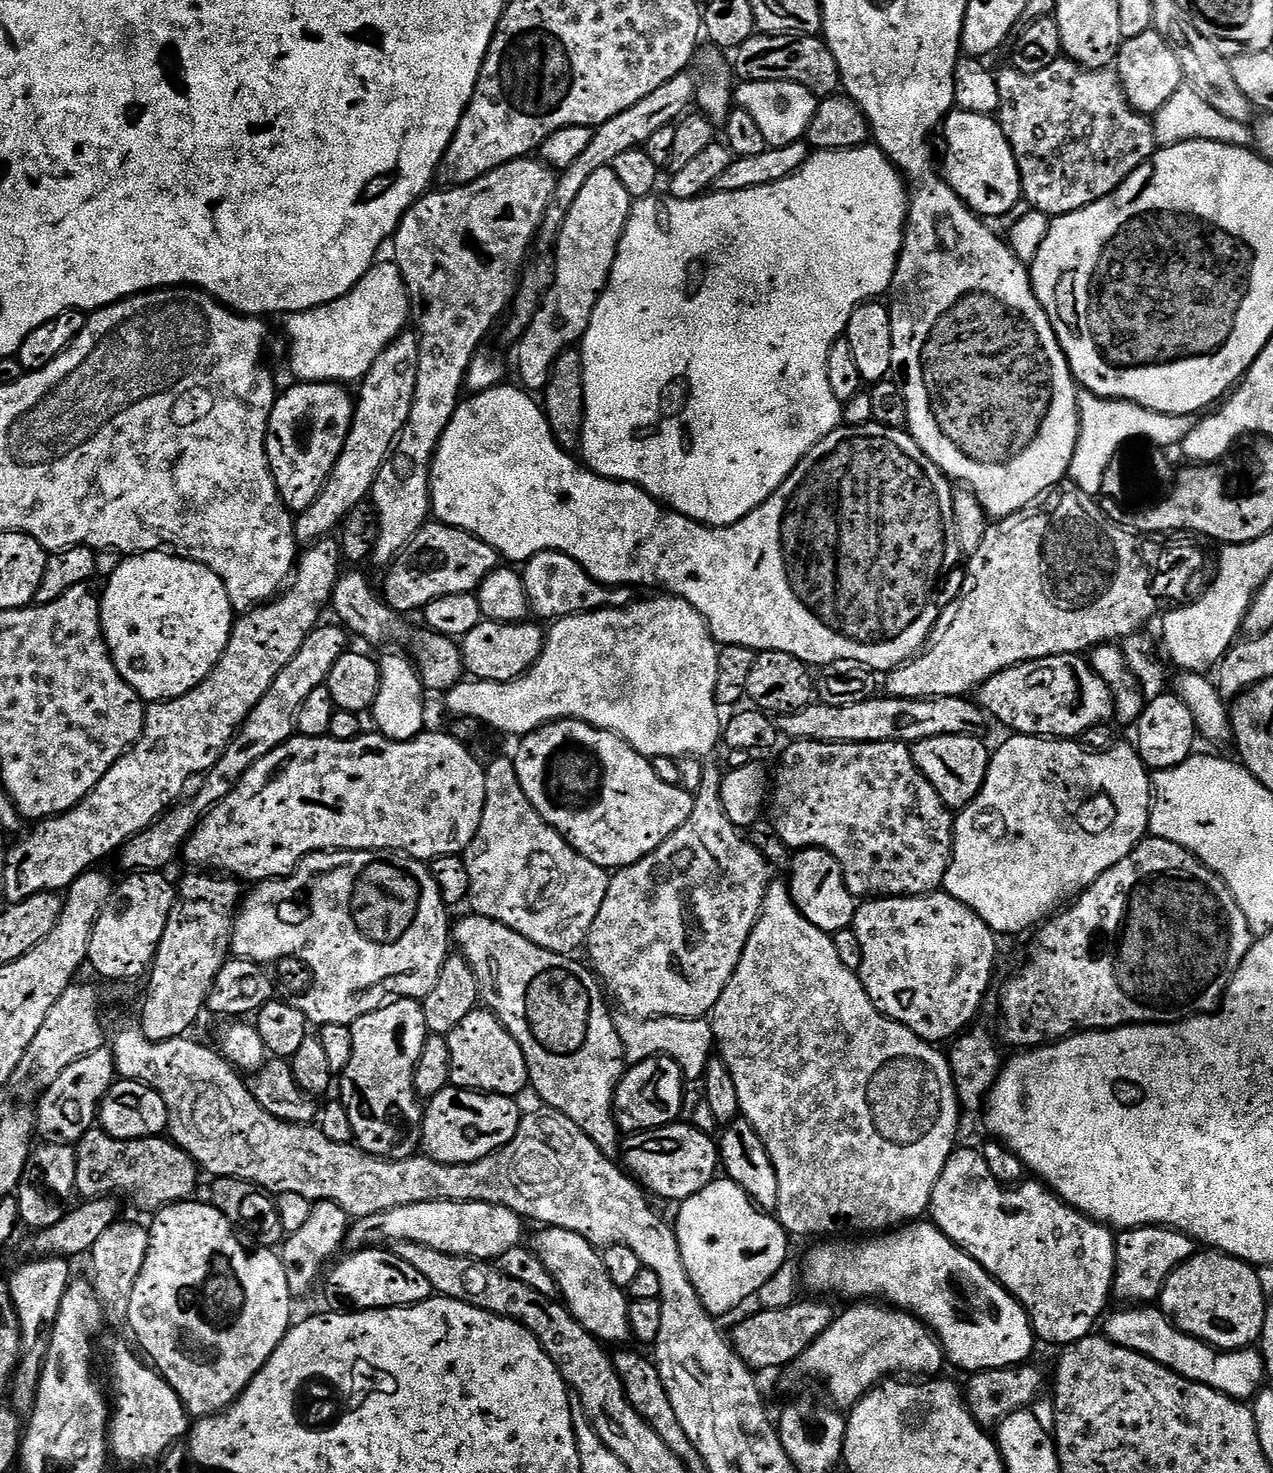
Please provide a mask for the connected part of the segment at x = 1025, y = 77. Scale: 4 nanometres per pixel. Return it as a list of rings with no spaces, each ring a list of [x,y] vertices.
[[[1061,58],[1050,62],[1050,66],[1046,66],[1046,70],[1041,70],[1038,74],[1022,74],[1017,68],[1005,66],[1004,69],[999,69],[996,72],[996,81],[998,82],[998,98],[1000,99],[998,119],[1004,131],[1004,136],[1014,150],[1014,158],[1020,171],[1020,190],[1023,199],[1026,201],[1026,204],[1028,200],[1027,207],[1029,209],[1042,212],[1049,218],[1077,212],[1102,198],[1106,198],[1115,188],[1122,186],[1122,182],[1126,182],[1126,178],[1130,178],[1130,174],[1134,174],[1134,170],[1141,168],[1158,150],[1151,119],[1130,106],[1130,102],[1124,93],[1124,88],[1120,84],[1120,78],[1115,71],[1107,68],[1089,70],[1082,67],[1081,64],[1074,63],[1072,60]]]

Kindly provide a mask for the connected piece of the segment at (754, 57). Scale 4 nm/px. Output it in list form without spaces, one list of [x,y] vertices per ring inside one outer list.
[[[757,34],[751,36],[749,40],[742,42],[740,48],[735,49],[734,72],[744,82],[749,80],[794,82],[798,86],[806,86],[806,90],[810,90],[818,98],[837,95],[842,88],[838,62],[834,62],[834,54],[819,35]]]

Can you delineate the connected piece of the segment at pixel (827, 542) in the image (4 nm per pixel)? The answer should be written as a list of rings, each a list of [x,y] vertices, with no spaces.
[[[505,382],[499,388],[491,388],[485,392],[477,392],[469,395],[467,398],[461,399],[459,406],[454,410],[454,418],[450,418],[450,426],[446,426],[446,430],[442,434],[442,438],[436,447],[436,457],[432,460],[432,511],[431,515],[435,517],[439,523],[447,524],[449,528],[461,528],[464,532],[468,532],[472,536],[477,536],[482,542],[486,542],[492,548],[495,548],[500,553],[501,557],[508,562],[516,562],[512,560],[520,560],[526,562],[531,556],[536,556],[540,552],[561,552],[570,558],[574,558],[574,562],[578,562],[584,567],[589,574],[598,581],[599,584],[605,586],[637,586],[641,584],[644,588],[652,588],[655,584],[661,584],[665,593],[682,598],[686,602],[690,602],[690,606],[694,606],[694,610],[698,610],[698,614],[702,614],[702,618],[708,622],[708,632],[712,635],[713,640],[717,645],[723,646],[733,644],[734,646],[746,646],[752,649],[753,652],[759,654],[761,652],[781,652],[782,654],[790,654],[794,658],[798,658],[804,664],[809,666],[823,666],[832,664],[835,660],[849,660],[855,664],[865,664],[877,674],[887,674],[893,668],[898,668],[902,664],[907,664],[913,656],[917,655],[928,643],[932,635],[932,627],[938,622],[940,613],[946,607],[946,599],[944,600],[944,587],[948,584],[948,572],[952,572],[956,568],[956,563],[962,560],[962,553],[956,546],[952,546],[947,552],[946,549],[940,548],[940,496],[936,492],[932,492],[932,480],[928,476],[924,476],[925,465],[922,463],[920,448],[917,446],[912,437],[907,431],[900,428],[885,428],[883,424],[875,422],[863,424],[857,428],[841,426],[833,430],[826,438],[822,438],[822,442],[815,444],[812,449],[805,454],[802,462],[798,462],[798,466],[786,478],[786,482],[782,482],[782,486],[778,490],[774,490],[774,494],[762,506],[758,506],[750,514],[746,514],[746,518],[742,518],[738,522],[734,522],[725,528],[710,528],[707,524],[699,524],[696,520],[688,520],[682,514],[669,510],[660,501],[655,500],[653,496],[649,496],[638,487],[637,484],[627,484],[621,480],[607,480],[604,476],[599,476],[597,472],[589,470],[583,463],[572,461],[573,457],[561,448],[560,443],[554,438],[554,434],[548,425],[548,419],[544,417],[544,409],[539,403],[536,404],[531,395],[523,387],[515,386],[511,388],[511,383]]]

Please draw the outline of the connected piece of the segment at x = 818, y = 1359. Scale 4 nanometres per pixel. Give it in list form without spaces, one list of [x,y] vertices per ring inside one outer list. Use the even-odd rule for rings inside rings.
[[[856,1302],[851,1306],[848,1306],[848,1309],[845,1312],[841,1311],[837,1315],[836,1319],[832,1321],[832,1325],[821,1334],[818,1339],[814,1342],[814,1346],[810,1346],[810,1350],[806,1350],[806,1354],[802,1354],[798,1361],[798,1369],[804,1376],[817,1376],[822,1383],[828,1387],[827,1395],[830,1397],[831,1403],[835,1405],[837,1409],[848,1410],[856,1405],[860,1399],[865,1396],[871,1388],[876,1387],[878,1384],[884,1383],[885,1380],[889,1378],[936,1378],[941,1375],[940,1372],[943,1368],[946,1368],[946,1357],[944,1354],[944,1348],[940,1345],[939,1340],[933,1336],[930,1329],[925,1326],[922,1321],[920,1321],[917,1316],[913,1316],[911,1312],[902,1312],[899,1310],[893,1310],[891,1307],[885,1306],[880,1302]]]

